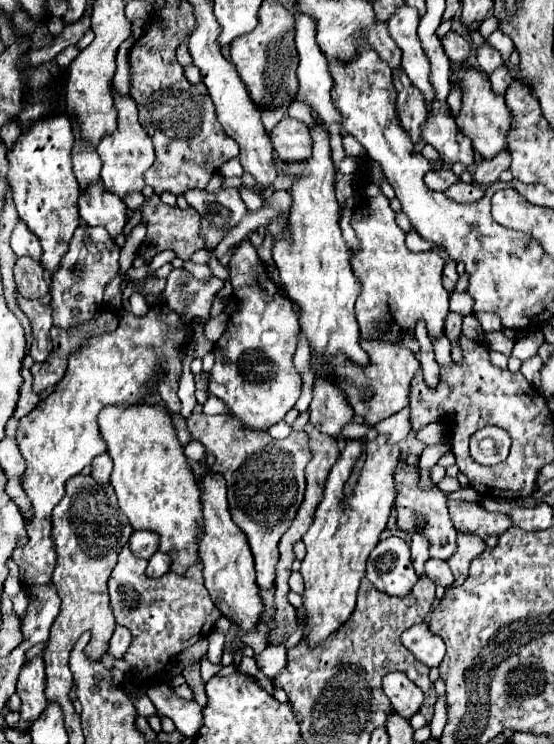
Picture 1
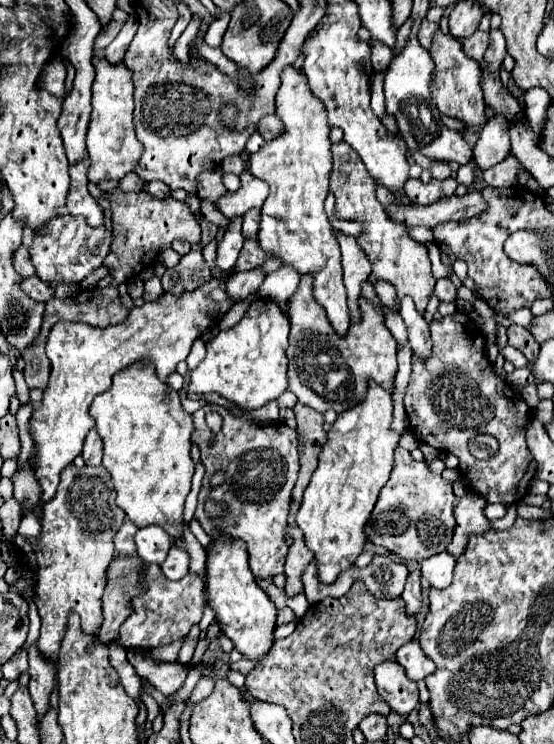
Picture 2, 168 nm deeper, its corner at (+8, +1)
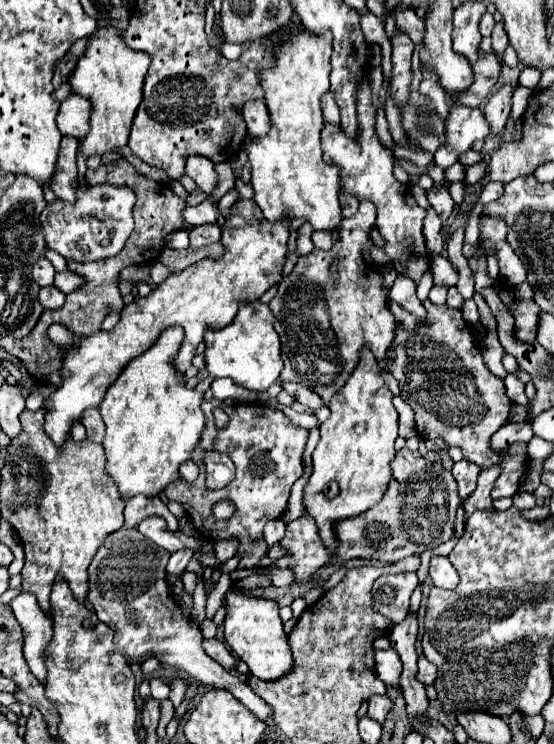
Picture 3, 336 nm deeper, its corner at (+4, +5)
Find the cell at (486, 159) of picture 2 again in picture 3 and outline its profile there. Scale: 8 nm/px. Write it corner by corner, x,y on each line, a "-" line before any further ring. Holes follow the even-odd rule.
506,83
504,87
500,87
486,103
484,107
484,115
492,127
490,135
500,135
508,117
510,117
510,107
512,107
512,91
518,83

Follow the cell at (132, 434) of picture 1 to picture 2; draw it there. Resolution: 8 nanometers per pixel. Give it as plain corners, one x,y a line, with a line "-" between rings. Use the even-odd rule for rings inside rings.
136,363
122,369
112,379
112,387
100,393
90,405
90,417
96,421
96,431
104,441
104,467
108,469
114,489
118,493
116,505
124,509
126,517
138,525
160,525
172,539
180,541
184,533
184,501
190,493
190,479
194,475
194,463
190,459
190,433
192,417
180,405
180,395
170,385
156,377
154,367
148,363

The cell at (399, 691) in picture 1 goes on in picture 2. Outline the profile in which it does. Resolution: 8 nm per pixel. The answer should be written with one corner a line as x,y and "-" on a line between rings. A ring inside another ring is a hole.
380,663
374,669
374,675
380,697
390,705
394,713
408,715
420,705
418,687
416,683
408,681
408,675
404,673
404,669
400,669
400,663

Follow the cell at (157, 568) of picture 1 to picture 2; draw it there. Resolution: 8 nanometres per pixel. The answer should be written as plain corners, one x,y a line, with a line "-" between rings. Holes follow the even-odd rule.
172,545
172,549
168,551
168,557
160,565
160,571
166,579
180,579
188,573
188,565
190,565
190,555
178,545

